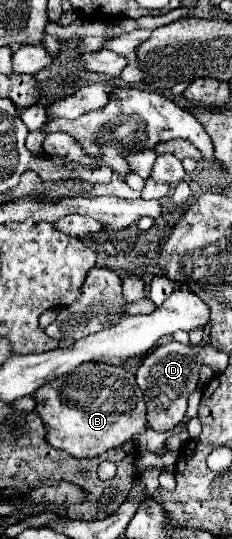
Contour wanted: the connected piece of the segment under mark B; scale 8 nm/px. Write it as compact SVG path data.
M84 362L74 372L64 374L62 378L56 378L54 382L48 382L46 386L38 388L38 392L34 392L34 396L38 400L36 412L42 416L46 428L48 428L48 442L54 448L72 454L78 460L96 458L106 450L120 448L126 442L134 440L138 432L144 432L146 428L150 428L148 420L146 420L146 400L134 380L132 368L112 366L112 364L104 364L104 362Z

